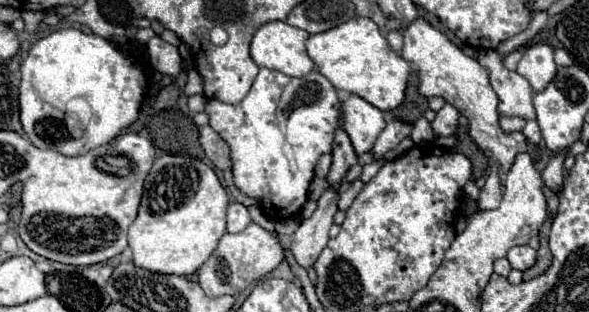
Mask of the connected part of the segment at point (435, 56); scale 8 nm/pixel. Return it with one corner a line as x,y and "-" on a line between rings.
424,18
412,22
404,32
404,48
402,48
402,58
418,66
418,92
426,98
432,96
442,96
444,102
452,104
462,116
468,118
470,128
468,134
472,142
486,154
490,162
490,172
486,178
486,184
480,192
478,198
478,208
480,210
494,210
500,206
502,200
502,186
506,180
508,170
514,164
516,154
528,152
534,160
540,158
540,148
528,144
526,136
522,132
504,132
500,128
500,112
498,112
498,96
494,94
490,82
488,82
488,72
470,56
464,56
458,46
454,46
442,32
432,28

